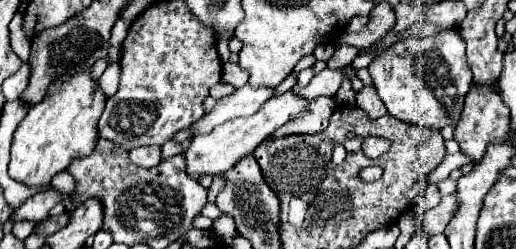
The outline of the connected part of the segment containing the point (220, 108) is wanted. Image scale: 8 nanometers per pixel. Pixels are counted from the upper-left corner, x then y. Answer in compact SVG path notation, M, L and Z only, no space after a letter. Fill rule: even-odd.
M241 87L235 89L235 93L221 97L217 101L217 105L211 111L205 111L189 129L193 133L193 137L201 135L201 133L211 133L211 129L215 129L217 125L237 119L237 117L247 117L253 115L269 97L273 95L273 89L269 87Z

